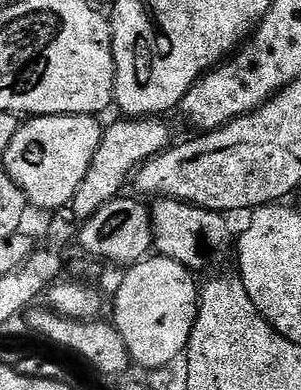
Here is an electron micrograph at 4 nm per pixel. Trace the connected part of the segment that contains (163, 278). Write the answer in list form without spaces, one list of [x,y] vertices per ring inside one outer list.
[[[147,256],[143,258],[142,261],[137,262],[134,266],[129,267],[123,274],[126,275],[123,276],[122,283],[119,284],[118,291],[114,294],[114,318],[112,317],[112,325],[118,329],[120,336],[124,336],[124,344],[130,353],[131,363],[138,365],[139,362],[140,365],[146,366],[145,369],[147,371],[169,367],[170,362],[174,361],[176,356],[186,353],[186,345],[192,336],[192,328],[196,324],[196,316],[198,315],[198,303],[200,301],[199,283],[197,281],[194,283],[195,275],[187,268],[187,266],[180,264],[176,260],[172,260],[171,258],[163,258],[161,256]]]

